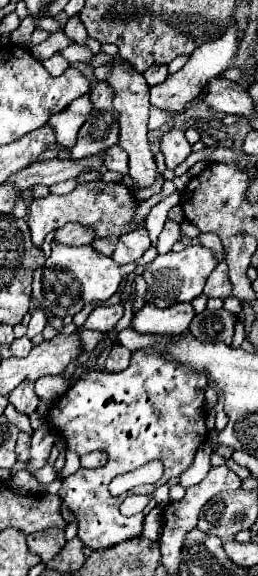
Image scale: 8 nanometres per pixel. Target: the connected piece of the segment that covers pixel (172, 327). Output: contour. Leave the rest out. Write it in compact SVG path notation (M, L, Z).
M181 302L165 310L153 304L145 304L133 316L133 330L137 330L139 334L172 334L175 336L175 334L183 334L189 328L193 316L195 316L195 310L189 302Z

